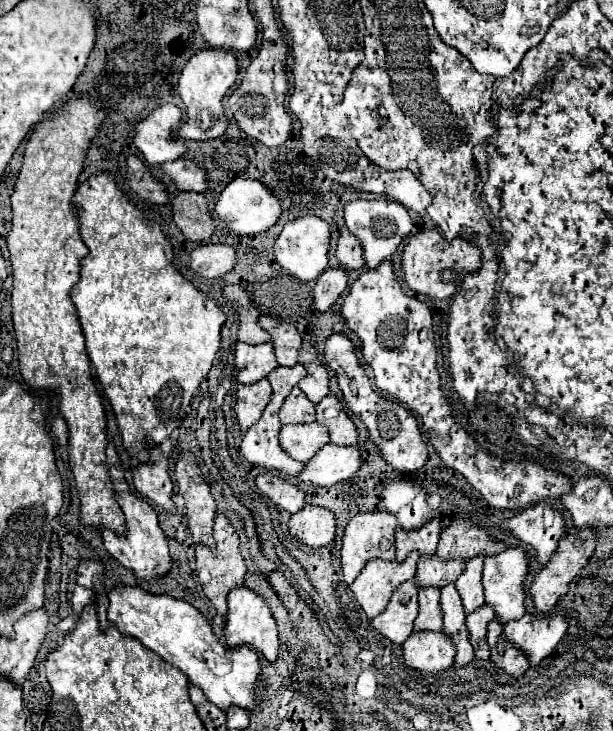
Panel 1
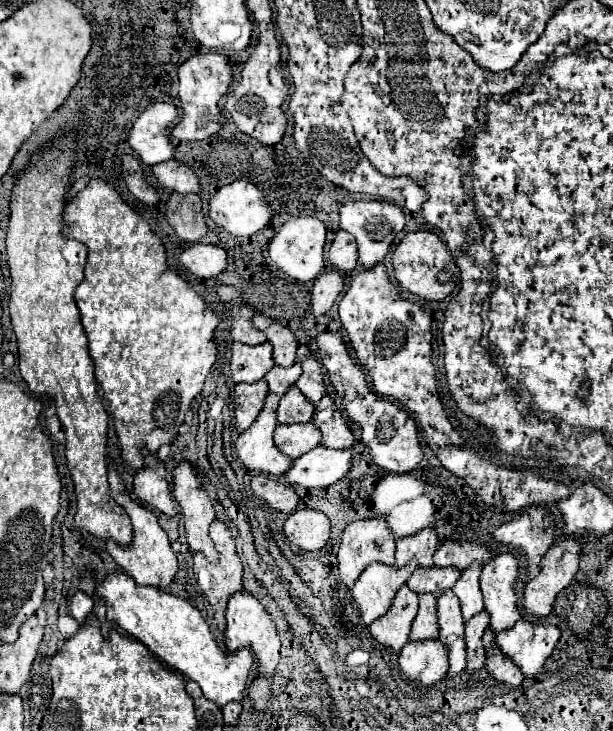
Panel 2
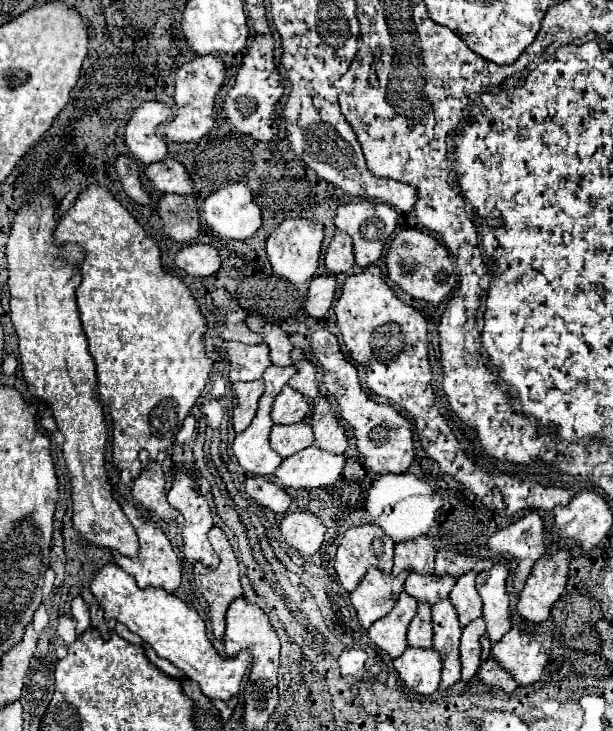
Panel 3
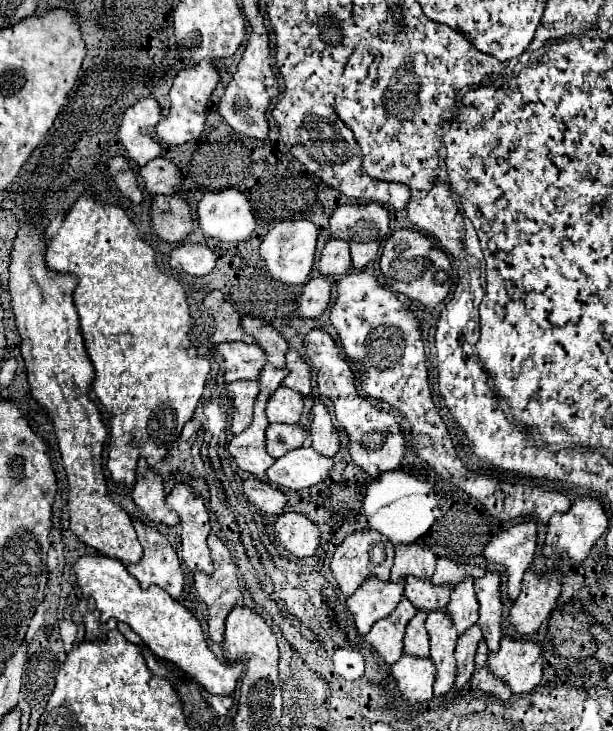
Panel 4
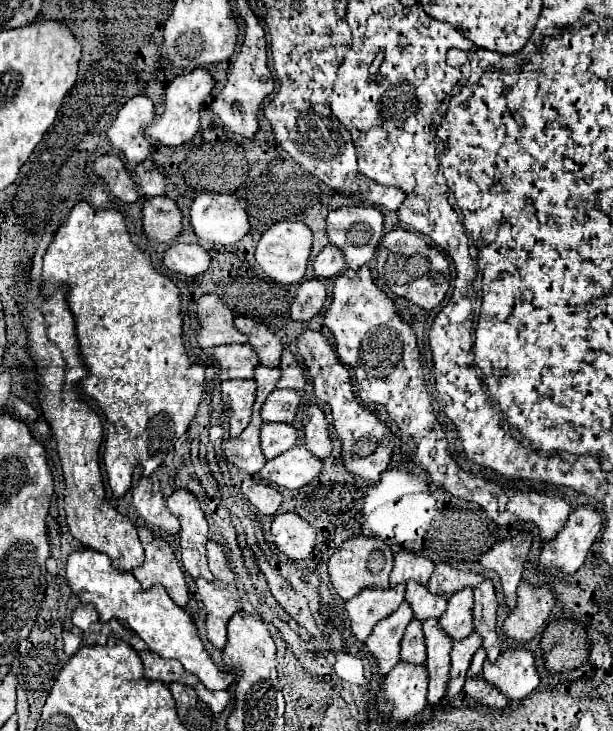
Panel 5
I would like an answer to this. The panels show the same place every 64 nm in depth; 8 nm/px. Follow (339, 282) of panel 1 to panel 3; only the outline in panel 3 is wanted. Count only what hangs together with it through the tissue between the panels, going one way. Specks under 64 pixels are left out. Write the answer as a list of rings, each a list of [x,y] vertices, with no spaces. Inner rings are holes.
[[[332,274],[312,278],[308,290],[308,304],[306,304],[308,314],[314,318],[322,318],[332,306],[334,296],[336,296],[336,278]]]

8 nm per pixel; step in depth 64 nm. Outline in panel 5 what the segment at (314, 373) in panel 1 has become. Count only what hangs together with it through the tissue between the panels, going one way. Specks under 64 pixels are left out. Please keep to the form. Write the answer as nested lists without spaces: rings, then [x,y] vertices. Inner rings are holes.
[[[284,350],[282,362],[280,362],[280,370],[282,370],[282,378],[278,380],[278,388],[306,390],[304,366],[298,362],[298,358],[290,350]]]

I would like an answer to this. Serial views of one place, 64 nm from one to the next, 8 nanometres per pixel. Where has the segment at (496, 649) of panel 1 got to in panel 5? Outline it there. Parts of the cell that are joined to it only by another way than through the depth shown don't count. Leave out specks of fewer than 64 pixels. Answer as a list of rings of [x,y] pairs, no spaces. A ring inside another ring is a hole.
[[[478,648],[476,654],[474,654],[474,658],[472,658],[472,666],[468,670],[468,678],[466,678],[466,684],[464,684],[462,692],[470,694],[476,702],[480,702],[480,704],[484,704],[488,708],[504,710],[504,706],[508,704],[508,698],[500,690],[492,688],[492,684],[488,684],[480,676],[484,660],[486,660],[486,652],[484,652],[484,648]]]

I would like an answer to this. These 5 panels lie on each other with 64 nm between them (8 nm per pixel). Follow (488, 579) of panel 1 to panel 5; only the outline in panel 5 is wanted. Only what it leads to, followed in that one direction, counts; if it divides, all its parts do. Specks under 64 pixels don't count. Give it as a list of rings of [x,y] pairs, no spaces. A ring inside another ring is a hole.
[[[484,580],[474,588],[474,630],[482,634],[488,660],[492,662],[500,656],[500,640],[496,634],[496,612],[498,612],[498,598],[494,584],[492,580]]]

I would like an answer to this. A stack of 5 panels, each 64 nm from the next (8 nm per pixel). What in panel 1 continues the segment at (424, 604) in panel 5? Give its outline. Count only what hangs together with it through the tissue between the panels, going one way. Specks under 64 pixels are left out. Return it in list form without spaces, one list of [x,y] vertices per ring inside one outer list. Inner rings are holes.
[[[420,556],[418,570],[414,580],[424,586],[438,586],[444,588],[446,584],[458,580],[464,570],[464,560],[440,560],[440,556]]]

